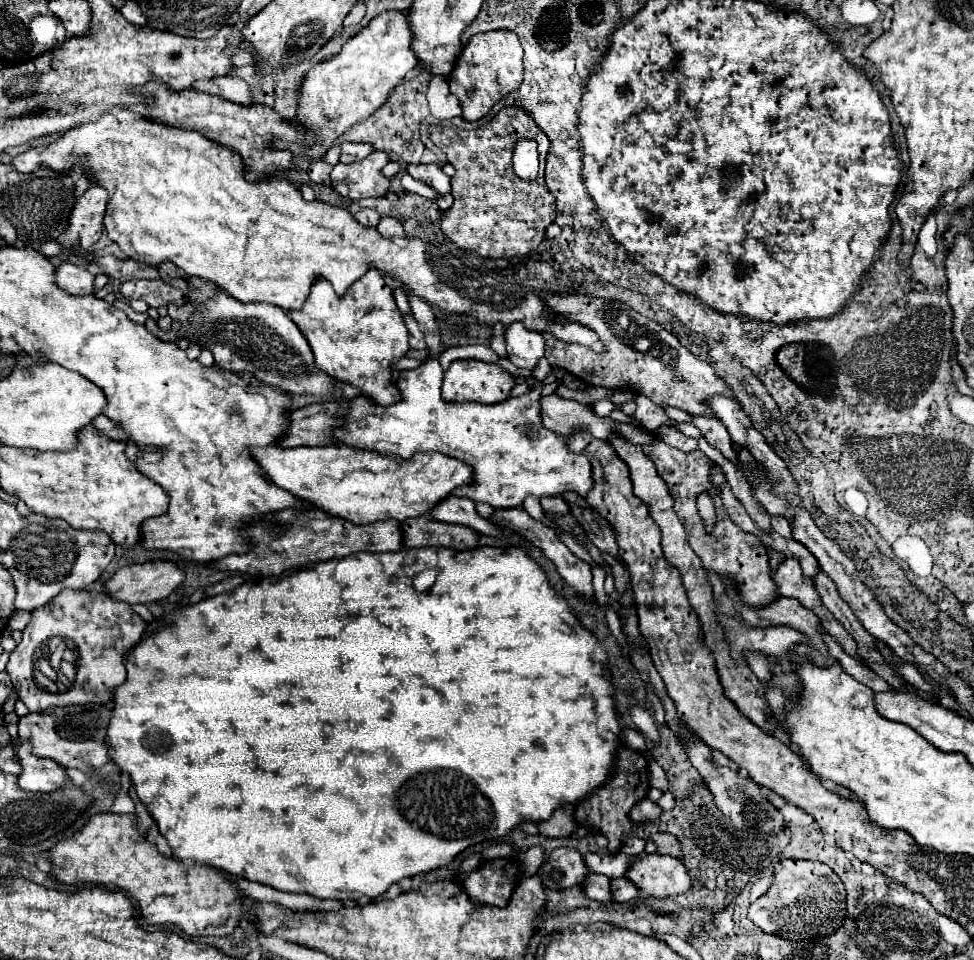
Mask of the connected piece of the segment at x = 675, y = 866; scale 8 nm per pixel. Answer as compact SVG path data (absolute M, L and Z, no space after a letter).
M661 854L639 856L631 864L627 878L633 880L645 896L655 898L673 898L685 894L693 886L693 880L683 862L679 858Z

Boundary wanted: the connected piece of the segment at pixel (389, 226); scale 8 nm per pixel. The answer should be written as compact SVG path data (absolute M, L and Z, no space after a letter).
M391 216L381 218L377 230L379 230L383 236L387 236L387 238L391 238L391 236L403 236L403 224L401 224L397 218L391 218Z

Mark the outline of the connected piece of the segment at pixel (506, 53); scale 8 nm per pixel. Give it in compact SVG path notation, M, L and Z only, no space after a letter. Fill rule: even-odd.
M491 30L485 34L475 34L467 42L467 46L463 48L457 60L457 65L452 70L449 88L451 93L458 98L461 106L467 106L469 102L477 104L477 110L463 110L463 118L479 120L493 108L493 104L497 104L503 96L513 92L517 84L521 84L521 76L523 76L523 48L515 32ZM483 66L485 66L485 78L483 78ZM483 102L485 102L485 110L479 110L479 104Z

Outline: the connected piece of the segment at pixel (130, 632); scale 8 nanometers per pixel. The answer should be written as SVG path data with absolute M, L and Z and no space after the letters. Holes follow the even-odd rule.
M65 590L55 596L53 602L33 610L31 622L23 630L23 640L9 656L7 674L19 694L19 700L29 708L29 712L43 712L51 706L65 708L71 704L107 704L111 700L111 690L127 678L123 654L141 640L145 628L147 622L143 622L127 602L119 602L109 594L95 590ZM53 636L69 638L77 646L77 676L67 692L49 692L35 680L37 650Z

